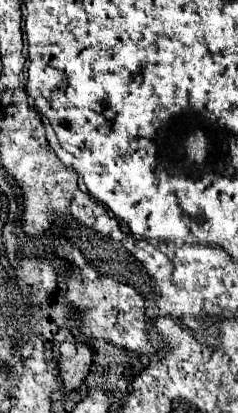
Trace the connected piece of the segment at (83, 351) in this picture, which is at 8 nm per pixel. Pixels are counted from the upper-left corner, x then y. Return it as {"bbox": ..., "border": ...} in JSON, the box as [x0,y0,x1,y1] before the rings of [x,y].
{"bbox":[54,329,94,391],"border":[[[60,329],[54,335],[54,357],[56,353],[58,353],[64,387],[66,391],[74,391],[76,387],[82,385],[84,377],[88,375],[94,359],[94,351],[92,347],[80,343],[70,329]]]}

